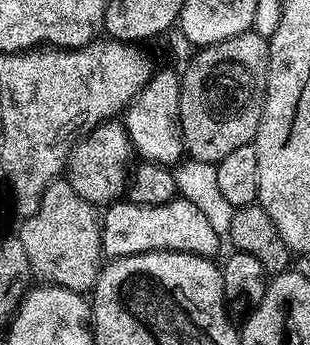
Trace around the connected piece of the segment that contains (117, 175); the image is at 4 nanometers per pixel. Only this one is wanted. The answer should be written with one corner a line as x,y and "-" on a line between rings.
116,118
105,120
73,143
66,165
66,179
82,198
86,198
86,202
107,206
125,195
133,160
132,139
123,123

